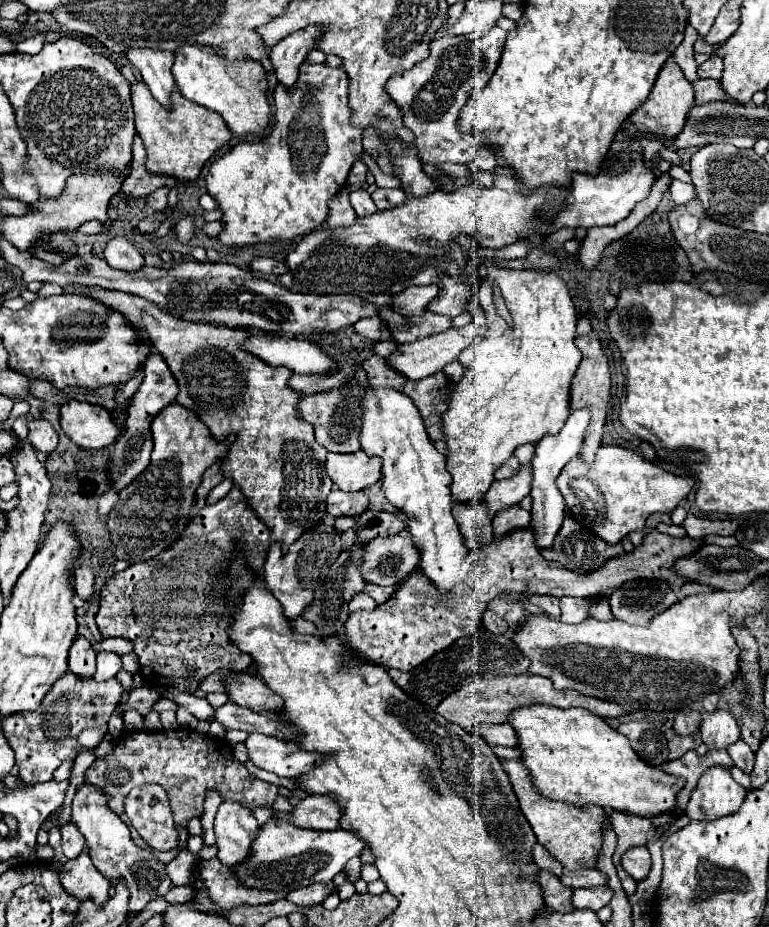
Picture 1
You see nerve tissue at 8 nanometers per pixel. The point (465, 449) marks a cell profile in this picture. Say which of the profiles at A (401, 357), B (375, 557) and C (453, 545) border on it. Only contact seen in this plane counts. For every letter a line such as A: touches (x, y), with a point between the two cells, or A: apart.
A: touches (475, 342)
B: apart
C: touches (451, 477)

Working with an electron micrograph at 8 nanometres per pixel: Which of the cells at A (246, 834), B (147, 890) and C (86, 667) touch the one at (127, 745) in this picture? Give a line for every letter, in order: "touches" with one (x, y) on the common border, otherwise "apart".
A: touches (238, 802)
B: touches (107, 801)
C: apart

